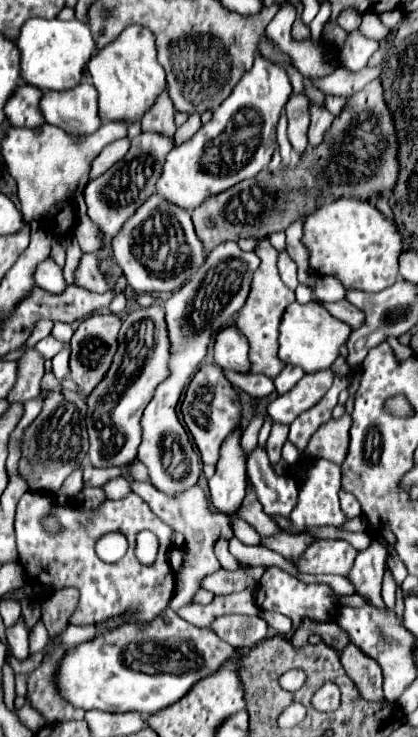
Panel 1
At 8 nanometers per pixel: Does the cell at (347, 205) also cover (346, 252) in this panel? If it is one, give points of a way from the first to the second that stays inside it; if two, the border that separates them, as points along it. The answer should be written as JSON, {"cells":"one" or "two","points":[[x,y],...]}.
{"cells":"one","points":[[345,229]]}

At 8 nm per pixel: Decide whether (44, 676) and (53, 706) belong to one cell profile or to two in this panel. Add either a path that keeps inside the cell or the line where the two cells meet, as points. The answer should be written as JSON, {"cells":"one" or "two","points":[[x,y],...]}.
{"cells":"one","points":[[49,691]]}

